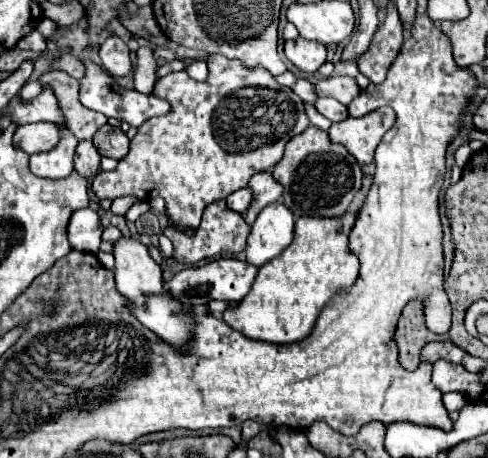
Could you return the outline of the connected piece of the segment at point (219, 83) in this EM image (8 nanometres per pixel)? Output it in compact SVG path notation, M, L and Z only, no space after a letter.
M211 54L207 64L209 78L205 82L195 82L185 70L171 72L157 80L153 94L171 104L169 114L143 122L131 140L129 154L119 160L117 168L111 172L99 172L93 178L91 188L97 198L115 200L119 196L133 194L139 200L145 200L155 194L165 200L167 214L177 224L197 228L207 204L225 200L235 190L245 188L253 174L271 170L281 160L285 144L307 130L309 118L305 114L303 100L297 98L291 88L281 86L265 68L249 70L241 62L229 60L221 54Z

